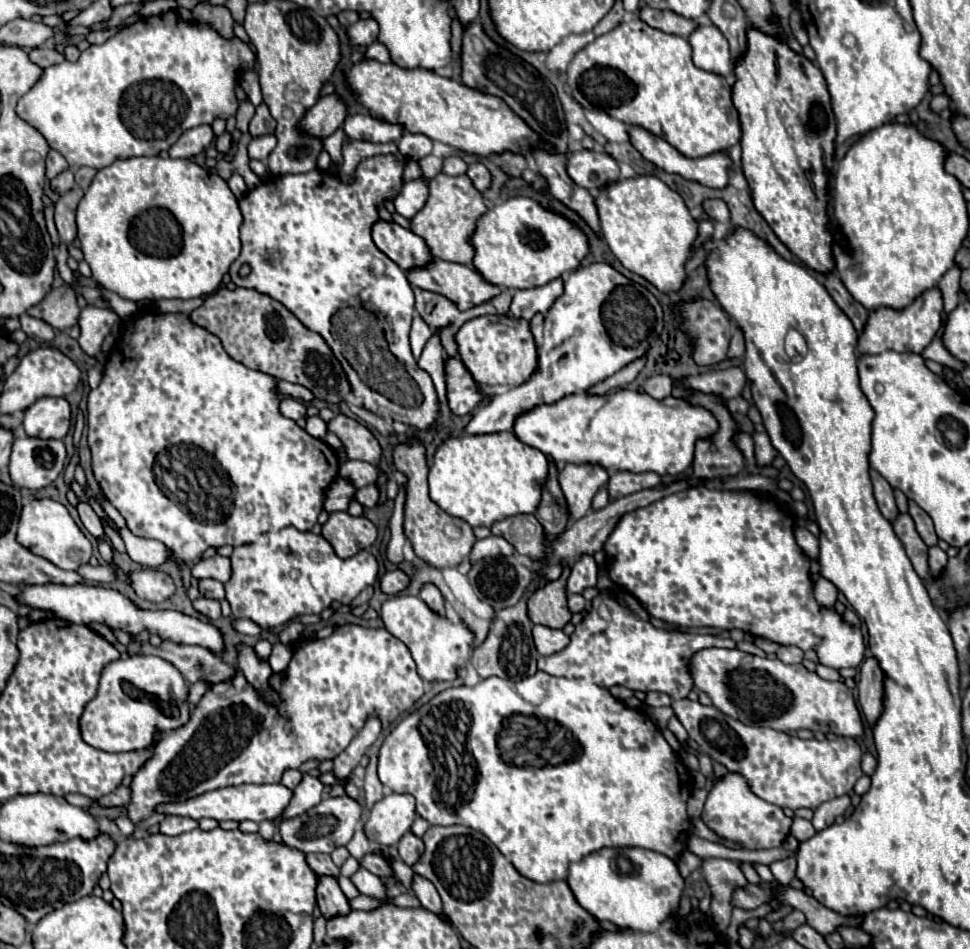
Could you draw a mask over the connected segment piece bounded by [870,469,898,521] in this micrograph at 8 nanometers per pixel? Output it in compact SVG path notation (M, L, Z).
M870 469L870 479L872 479L872 485L874 485L874 497L876 497L880 513L888 521L892 521L898 515L898 509L896 509L896 503L894 503L894 491L892 491L890 483L882 475L878 475L878 471L874 471L874 469Z

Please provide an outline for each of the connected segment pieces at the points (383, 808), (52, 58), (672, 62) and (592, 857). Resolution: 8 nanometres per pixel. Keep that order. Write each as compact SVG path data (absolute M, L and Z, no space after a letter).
M390 793L372 807L366 819L366 835L380 845L396 845L410 831L416 817L416 799L412 795Z
M32 49L30 51L30 59L34 63L38 63L40 67L48 67L48 65L64 61L64 55L58 53L56 49Z
M634 17L630 23L622 21L616 29L600 35L582 51L578 51L566 69L566 79L566 83L572 87L572 97L582 105L602 109L622 123L640 125L650 133L666 139L686 157L706 157L712 153L728 151L740 143L738 111L734 109L726 77L698 69L692 63L692 47L688 39L652 29L638 17Z
M604 847L594 851L582 861L570 865L566 883L576 901L596 919L610 921L618 927L630 927L634 931L656 929L668 915L678 911L680 895L684 891L684 879L672 859L638 847Z

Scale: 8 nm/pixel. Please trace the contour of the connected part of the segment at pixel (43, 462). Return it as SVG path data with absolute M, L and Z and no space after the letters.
M18 435L10 457L10 477L18 487L48 487L64 469L66 449L56 439L34 439Z

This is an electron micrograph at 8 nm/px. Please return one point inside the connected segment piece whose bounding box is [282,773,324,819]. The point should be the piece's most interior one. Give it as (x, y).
(309, 793)

